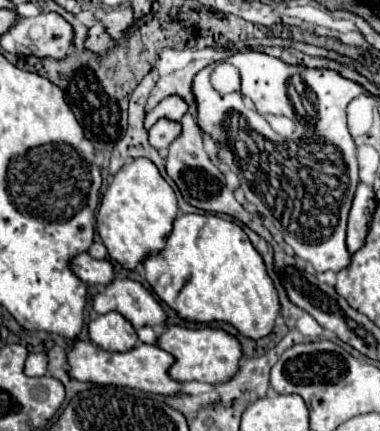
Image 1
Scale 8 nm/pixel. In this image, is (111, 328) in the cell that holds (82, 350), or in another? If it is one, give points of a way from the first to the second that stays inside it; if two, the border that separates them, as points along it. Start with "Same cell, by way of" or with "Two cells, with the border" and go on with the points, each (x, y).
Two cells, with the border (90, 341), (96, 344), (96, 346), (101, 347), (101, 349), (105, 349), (105, 351), (119, 353), (130, 351), (140, 342)

